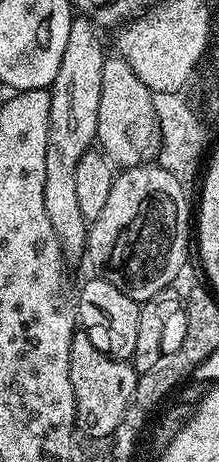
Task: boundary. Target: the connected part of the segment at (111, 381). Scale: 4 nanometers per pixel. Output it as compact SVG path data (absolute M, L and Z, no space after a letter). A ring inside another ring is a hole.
M84 330L74 331L71 338L71 350L69 351L69 373L71 374L71 386L75 394L75 410L77 411L76 427L85 436L90 436L93 440L101 440L112 437L113 431L119 426L120 419L123 418L123 410L127 410L127 406L131 402L131 398L135 394L135 386L137 385L138 371L133 367L129 360L116 360L107 354L103 354L103 350L99 350L99 346L95 346L95 342L91 342L91 338L87 338Z

